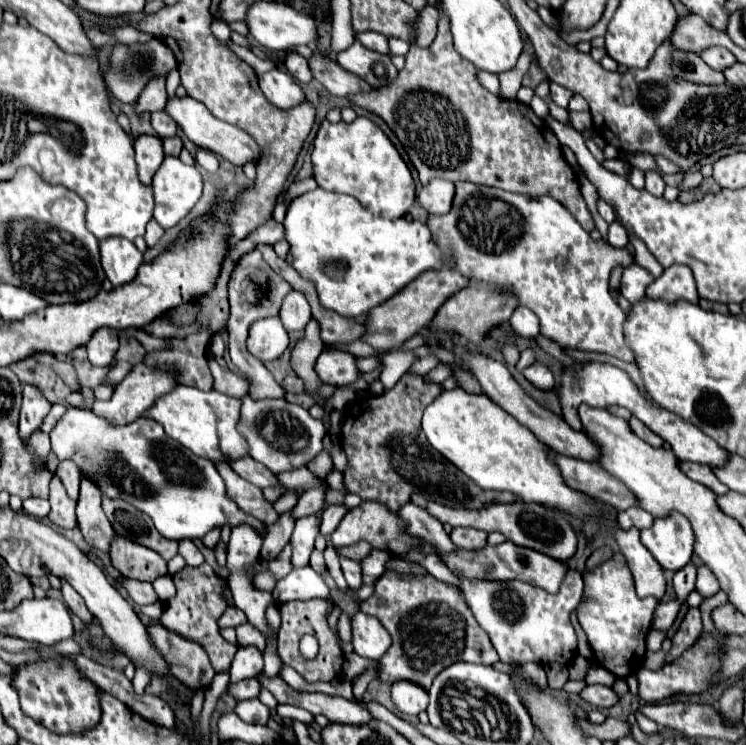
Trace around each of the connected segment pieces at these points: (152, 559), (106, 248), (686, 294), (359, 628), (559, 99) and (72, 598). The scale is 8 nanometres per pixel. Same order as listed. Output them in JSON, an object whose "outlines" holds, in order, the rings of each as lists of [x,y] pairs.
{"outlines":[[[[114,536],[110,544],[110,560],[112,566],[124,576],[140,582],[154,582],[158,576],[164,576],[166,560],[158,556],[158,552],[152,552],[150,548],[144,548],[142,544],[136,544],[132,540],[124,540],[124,536]]],[[[108,238],[100,242],[102,268],[112,286],[122,286],[136,278],[136,272],[142,264],[142,252],[134,242],[124,238]]],[[[670,266],[662,272],[660,278],[656,278],[648,288],[646,296],[654,300],[666,300],[666,302],[676,302],[680,298],[688,302],[698,302],[700,296],[696,292],[696,282],[688,266]]],[[[356,612],[352,616],[352,646],[354,652],[368,660],[380,660],[380,656],[390,646],[390,636],[384,626],[374,616]]],[[[550,84],[550,96],[552,96],[552,100],[558,104],[558,106],[562,106],[562,108],[568,108],[568,102],[570,102],[570,98],[572,98],[572,92],[570,90],[566,90],[564,86],[558,86],[558,84]]],[[[62,580],[62,596],[64,596],[64,602],[68,604],[68,608],[70,608],[84,624],[90,624],[90,622],[94,620],[94,616],[88,612],[86,604],[84,604],[84,598],[82,598],[76,590],[72,590],[72,586],[70,586],[68,582],[64,582],[64,580]]]]}

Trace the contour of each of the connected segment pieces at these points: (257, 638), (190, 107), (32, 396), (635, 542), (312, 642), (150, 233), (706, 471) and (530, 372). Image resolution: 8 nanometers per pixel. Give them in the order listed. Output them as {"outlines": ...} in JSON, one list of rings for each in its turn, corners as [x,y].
{"outlines":[[[[246,622],[246,624],[242,624],[242,626],[236,628],[236,634],[238,634],[238,646],[242,646],[242,648],[244,646],[254,646],[254,648],[260,648],[260,652],[264,654],[266,640],[264,640],[264,636],[254,626],[250,626]]],[[[174,96],[174,98],[168,100],[168,104],[166,104],[166,112],[176,120],[176,124],[184,130],[184,134],[186,134],[192,142],[196,142],[200,148],[212,150],[214,154],[220,154],[222,158],[230,160],[230,162],[236,164],[236,166],[244,166],[244,164],[248,164],[248,162],[252,162],[252,164],[258,162],[258,158],[260,158],[260,148],[258,148],[258,144],[256,144],[246,132],[242,132],[240,128],[236,128],[236,126],[232,126],[232,124],[226,124],[226,122],[214,118],[214,116],[208,112],[208,108],[206,108],[204,104],[200,104],[198,100],[192,100],[190,96],[186,96],[186,98],[176,98],[176,96]]],[[[32,384],[24,386],[24,400],[20,410],[20,438],[28,440],[32,432],[36,432],[44,420],[44,416],[50,412],[48,398]]],[[[602,518],[602,522],[606,526],[616,526],[616,542],[620,546],[620,552],[624,554],[628,568],[634,576],[634,586],[636,586],[636,594],[640,598],[644,596],[654,596],[656,600],[662,600],[664,592],[666,592],[666,578],[664,578],[664,570],[660,568],[660,564],[656,564],[654,556],[642,546],[640,542],[640,530],[630,528],[628,532],[624,532],[622,528],[618,528],[618,524],[614,524],[608,518]]],[[[304,636],[304,640],[300,642],[300,650],[304,656],[308,658],[314,658],[318,654],[318,642],[314,636]]],[[[152,220],[152,222],[146,226],[146,234],[144,234],[144,240],[146,240],[148,248],[156,246],[156,242],[162,238],[162,234],[164,234],[164,230],[156,224],[156,220]]],[[[680,462],[678,468],[690,476],[694,482],[700,482],[704,484],[706,488],[710,488],[714,494],[722,496],[724,492],[728,492],[728,488],[724,488],[724,484],[714,476],[714,472],[710,470],[710,466],[704,466],[704,464],[694,464],[694,462]]],[[[534,362],[534,364],[532,364],[530,368],[526,368],[522,374],[524,374],[524,378],[526,378],[530,384],[534,384],[538,390],[548,392],[548,390],[554,390],[554,388],[556,388],[556,382],[554,382],[554,376],[552,376],[550,368],[546,368],[546,366],[540,364],[540,362]]]]}

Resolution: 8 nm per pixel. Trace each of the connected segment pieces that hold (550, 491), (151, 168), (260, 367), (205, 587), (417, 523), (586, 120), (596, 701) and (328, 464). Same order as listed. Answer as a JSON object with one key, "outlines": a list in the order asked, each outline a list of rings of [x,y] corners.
{"outlines":[[[[462,388],[442,392],[426,410],[422,418],[422,432],[428,442],[458,470],[472,478],[484,490],[508,490],[518,494],[524,502],[538,502],[568,510],[574,516],[586,516],[610,506],[568,488],[560,470],[548,456],[548,446],[518,424],[508,412],[494,404],[488,396],[468,394]]],[[[140,136],[134,140],[136,150],[136,164],[138,164],[138,178],[142,184],[150,184],[152,176],[160,168],[164,160],[162,152],[162,140],[156,136]]],[[[252,250],[240,258],[236,264],[230,282],[228,282],[228,300],[230,300],[230,318],[228,318],[228,352],[236,368],[252,382],[250,394],[252,398],[284,398],[284,390],[278,386],[278,382],[272,378],[272,374],[266,370],[266,366],[252,358],[246,350],[246,338],[252,322],[278,316],[280,304],[284,296],[292,290],[292,286],[280,278],[274,270],[268,268],[268,264],[262,260],[258,250]]],[[[204,562],[198,568],[184,566],[180,572],[174,574],[174,582],[176,582],[178,592],[172,600],[166,602],[160,624],[164,628],[168,628],[170,632],[184,636],[186,640],[200,644],[208,652],[208,658],[210,658],[216,672],[228,670],[232,664],[232,658],[236,654],[236,646],[228,644],[220,636],[220,628],[218,628],[218,618],[224,614],[224,608],[226,608],[226,602],[222,598],[222,590],[226,586],[226,580],[218,578],[214,574],[214,570]]],[[[408,502],[404,506],[400,506],[400,516],[408,522],[408,532],[412,536],[418,538],[426,538],[428,542],[432,542],[440,552],[452,552],[456,546],[452,544],[450,536],[444,532],[442,524],[432,518],[424,508],[416,506],[414,502]]],[[[589,111],[569,112],[570,123],[578,131],[583,131],[593,127],[592,116]]],[[[594,684],[594,686],[586,686],[582,692],[580,692],[580,698],[586,700],[588,704],[596,706],[596,708],[610,708],[618,702],[618,696],[612,692],[612,688],[608,686],[600,686],[600,684]]],[[[322,450],[314,460],[310,460],[310,462],[306,464],[306,468],[308,468],[312,474],[320,476],[320,478],[326,478],[326,472],[330,472],[332,466],[334,466],[334,464],[332,464],[332,458],[330,458],[330,454],[328,454],[326,450]]]]}

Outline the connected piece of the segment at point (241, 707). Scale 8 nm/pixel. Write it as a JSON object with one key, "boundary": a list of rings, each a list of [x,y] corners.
{"boundary":[[[258,698],[238,702],[234,712],[248,724],[266,724],[270,718],[270,710]]]}

